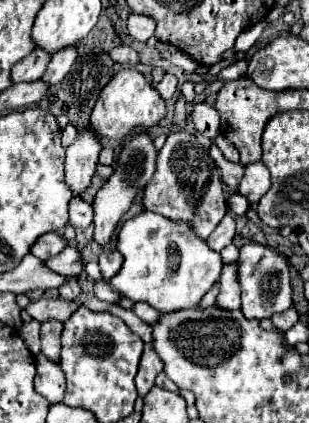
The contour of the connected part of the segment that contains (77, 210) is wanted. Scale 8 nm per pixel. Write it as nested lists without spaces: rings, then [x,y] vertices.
[[[74,197],[68,205],[70,211],[70,225],[76,229],[86,229],[92,223],[92,207],[82,199]]]

